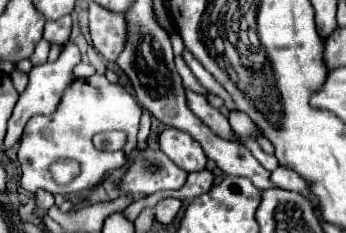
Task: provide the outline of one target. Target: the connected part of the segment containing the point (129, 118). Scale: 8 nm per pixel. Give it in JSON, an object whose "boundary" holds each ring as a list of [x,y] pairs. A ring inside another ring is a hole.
{"boundary":[[[98,74],[90,78],[76,78],[76,82],[72,82],[72,86],[62,94],[62,100],[56,112],[32,116],[24,128],[22,142],[18,148],[18,162],[22,168],[22,180],[20,180],[22,188],[28,192],[44,188],[52,194],[78,194],[78,192],[94,188],[106,174],[124,166],[130,160],[132,150],[136,148],[140,116],[142,116],[142,108],[138,106],[134,96],[128,94],[122,86],[108,82],[104,76],[98,76]],[[110,130],[126,132],[126,144],[122,150],[108,152],[108,150],[98,150],[92,144],[94,134],[110,132]],[[56,158],[74,158],[82,166],[80,176],[72,180],[68,186],[54,184],[48,172],[48,166]]]}

